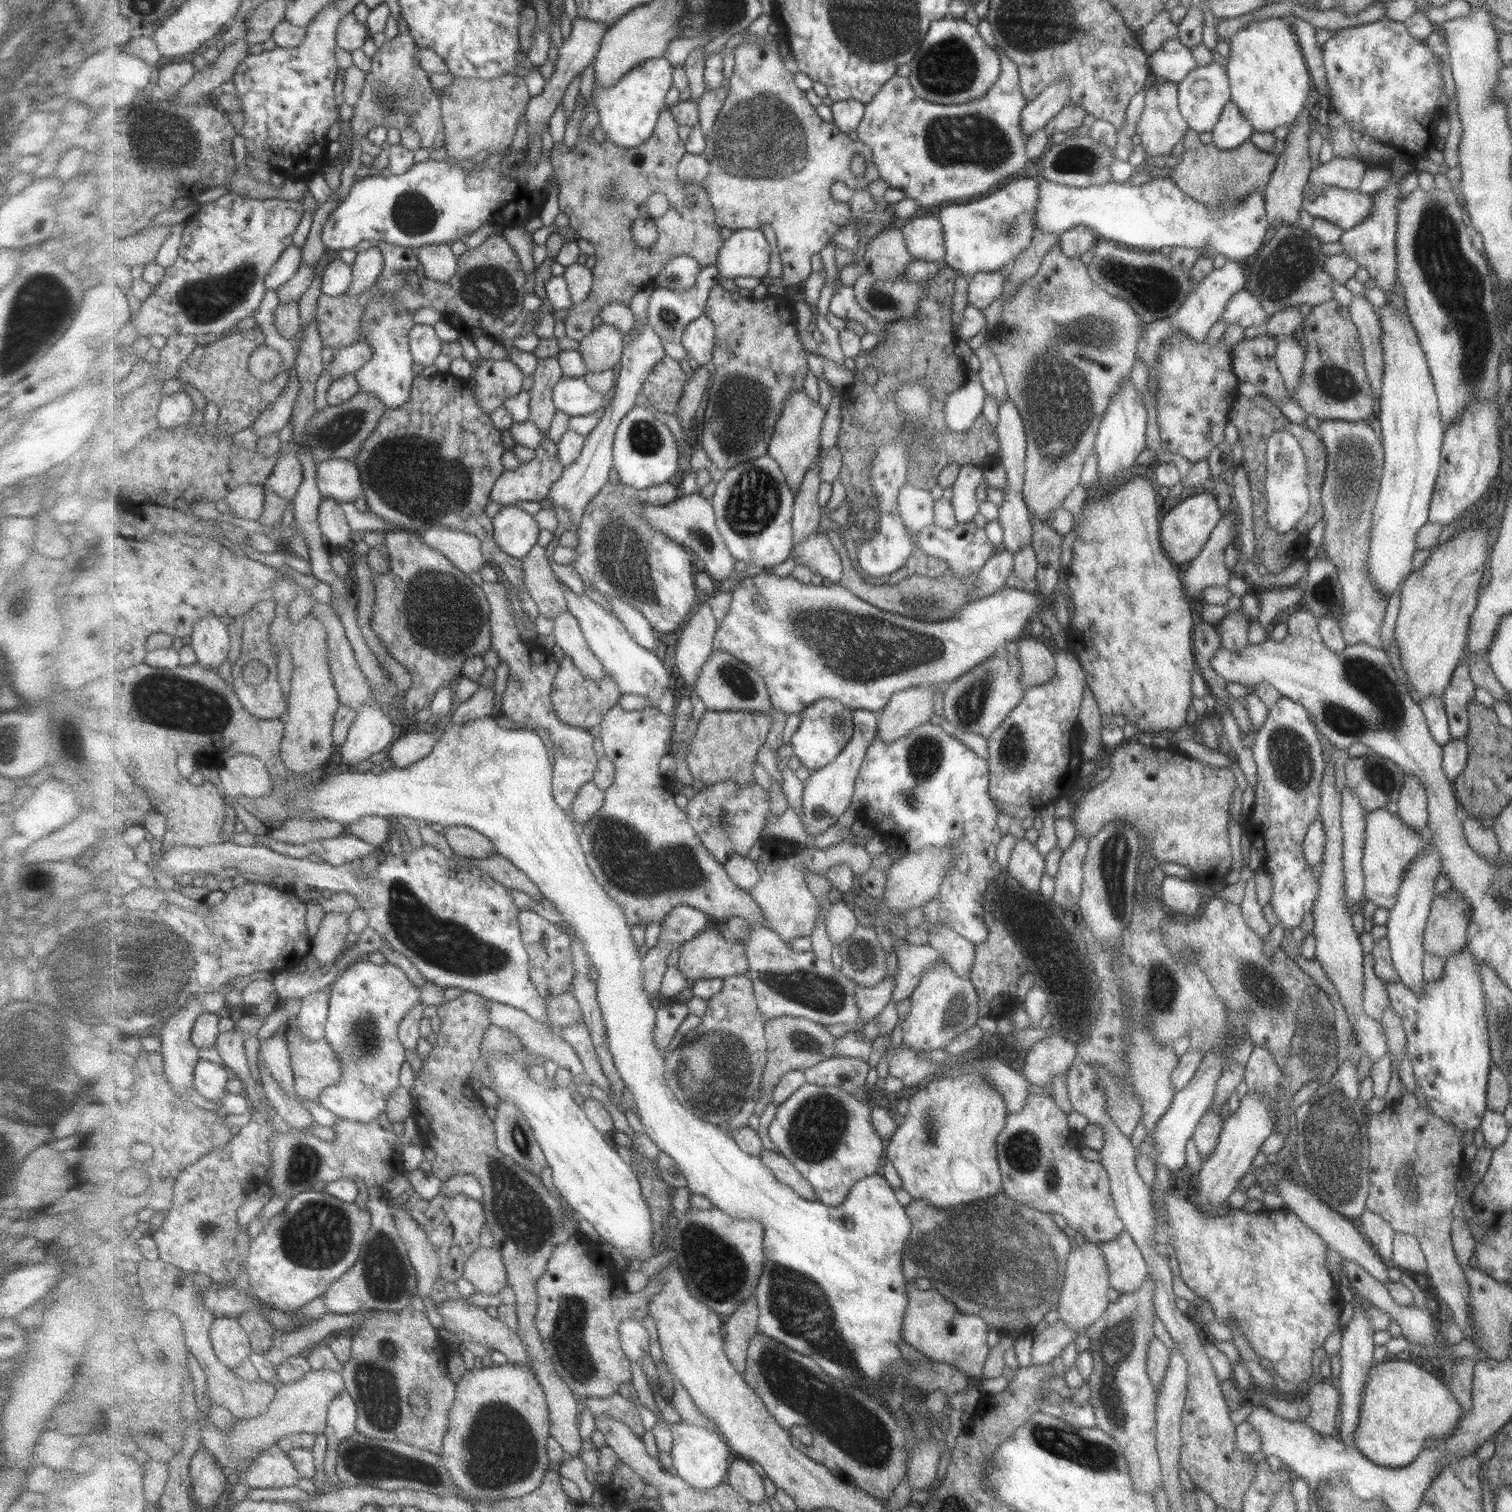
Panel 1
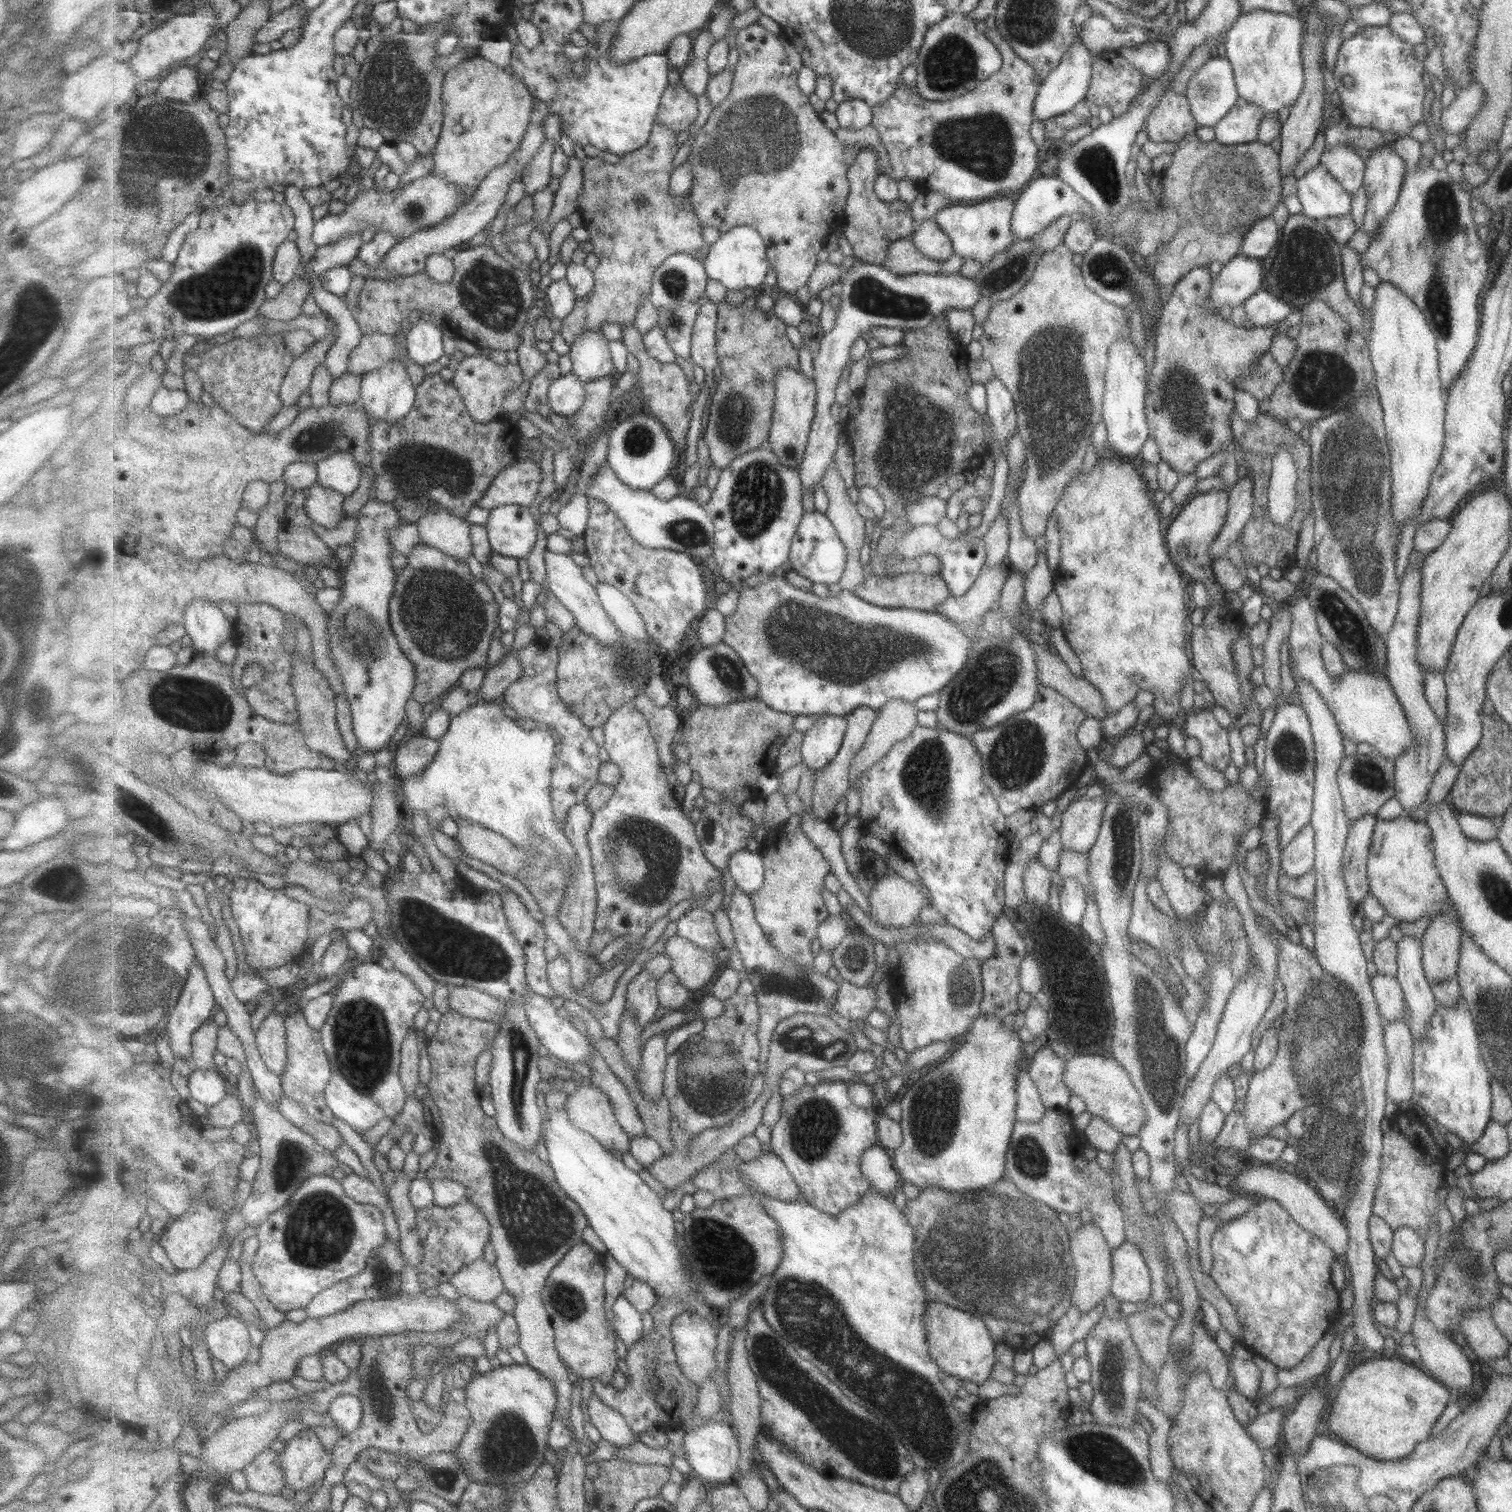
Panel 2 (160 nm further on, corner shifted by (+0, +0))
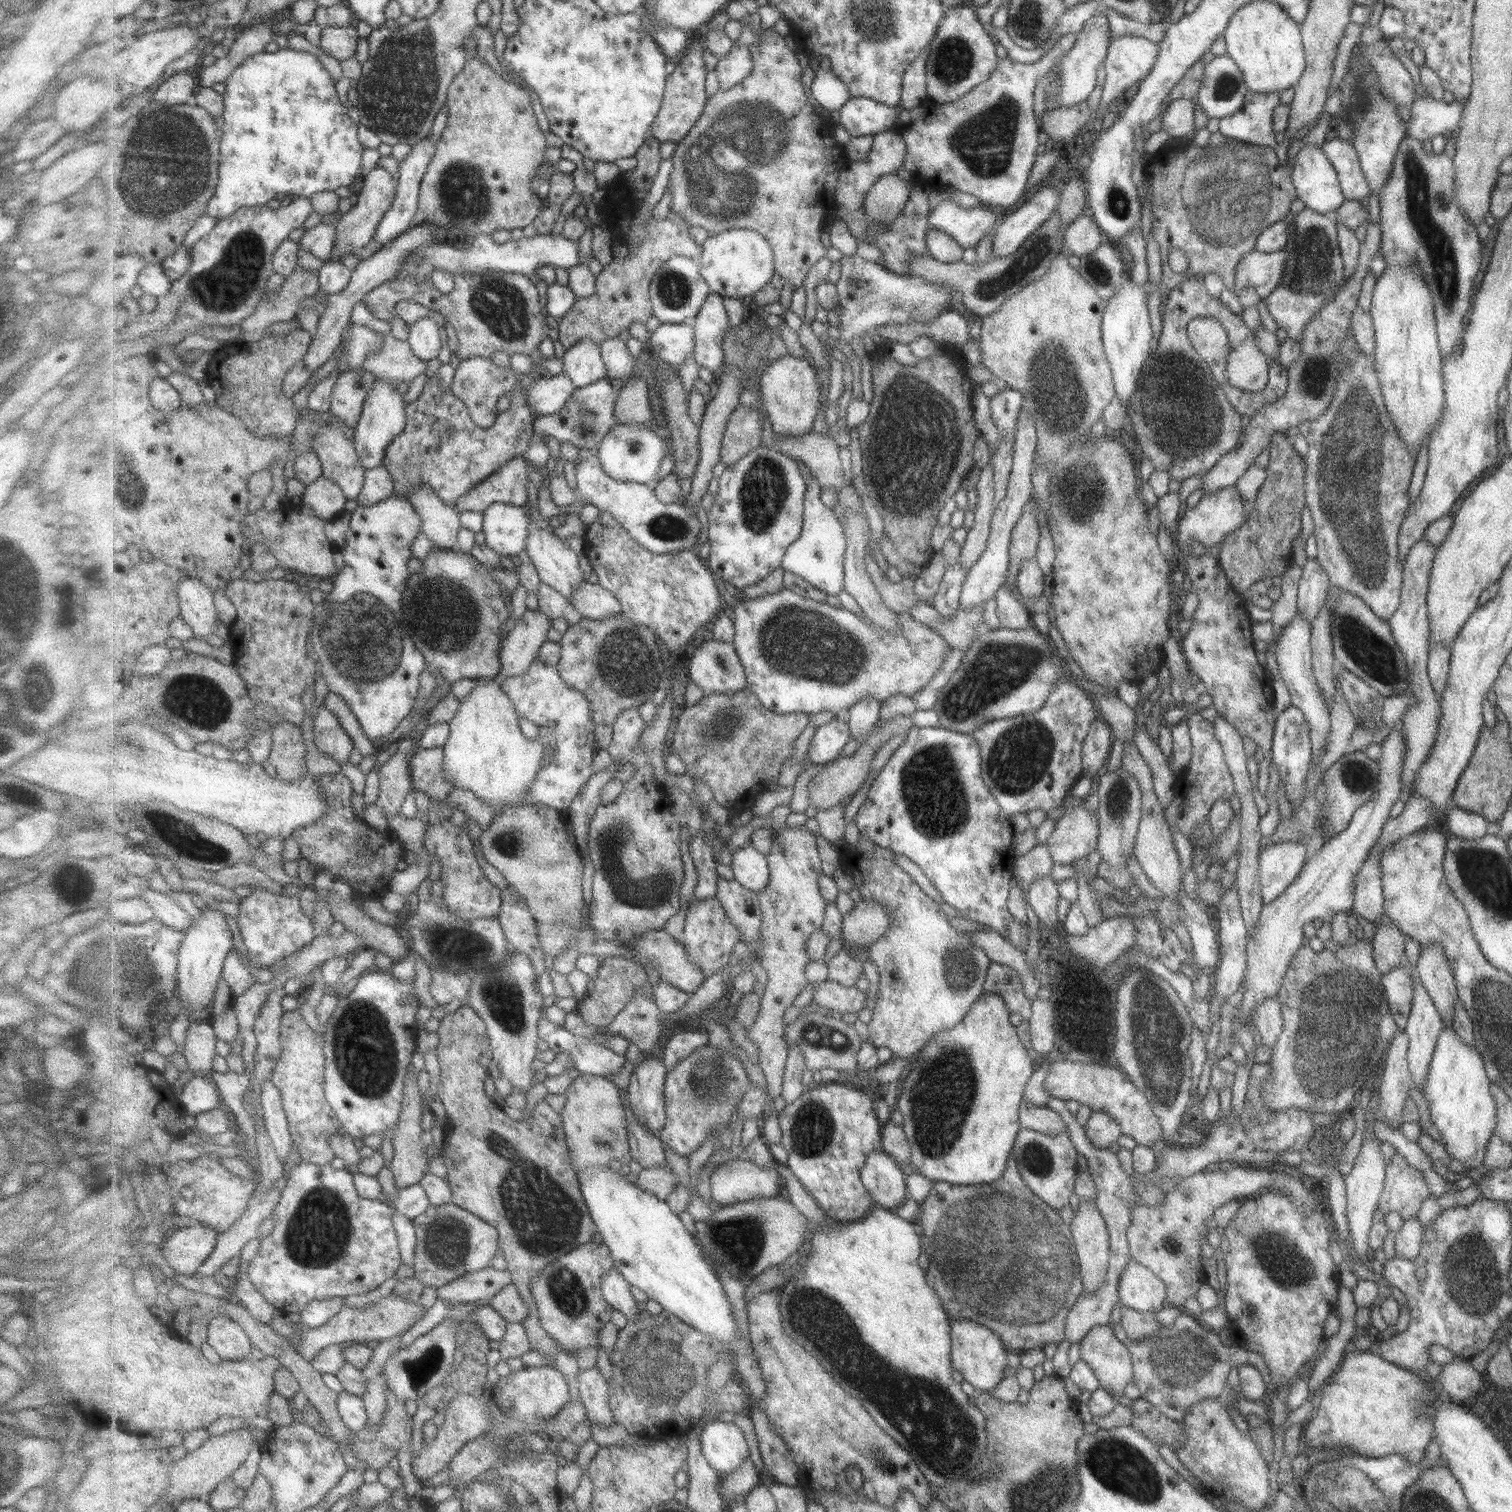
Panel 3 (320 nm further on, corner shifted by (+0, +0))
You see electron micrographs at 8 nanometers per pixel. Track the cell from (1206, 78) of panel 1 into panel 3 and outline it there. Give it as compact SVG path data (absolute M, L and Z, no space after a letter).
M1214 56L1204 64L1197 102L1208 118L1220 119L1242 107L1247 91L1240 68L1231 58Z

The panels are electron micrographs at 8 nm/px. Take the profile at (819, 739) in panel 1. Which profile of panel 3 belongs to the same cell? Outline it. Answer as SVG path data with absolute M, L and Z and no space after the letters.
M845 717L821 726L815 733L808 751L811 764L815 766L831 764L843 752L849 740L852 740L852 732Z

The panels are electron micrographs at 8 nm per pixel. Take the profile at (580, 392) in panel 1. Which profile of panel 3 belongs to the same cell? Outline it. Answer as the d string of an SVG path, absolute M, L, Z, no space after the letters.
M565 374L553 378L541 377L531 386L527 402L539 416L554 415L565 406L575 392L577 387Z

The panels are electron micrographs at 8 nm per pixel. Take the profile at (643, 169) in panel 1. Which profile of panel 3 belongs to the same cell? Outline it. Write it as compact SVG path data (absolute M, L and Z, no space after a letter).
M649 134L645 144L637 151L635 169L622 173L614 187L600 195L602 205L609 206L608 214L603 215L603 218L609 218L613 237L621 237L627 247L627 254L622 260L612 258L611 264L597 277L595 294L579 298L573 309L557 321L560 332L558 346L562 350L570 349L585 338L592 338L601 345L608 338L617 339L633 323L646 324L654 316L650 286L657 272L675 256L698 260L703 254L703 246L691 237L690 224L679 215L668 216L665 220L657 220L656 216L652 216L646 222L636 222L636 216L648 193L641 201L637 201L635 194L645 192L647 188L650 190L662 163L659 146L661 142Z

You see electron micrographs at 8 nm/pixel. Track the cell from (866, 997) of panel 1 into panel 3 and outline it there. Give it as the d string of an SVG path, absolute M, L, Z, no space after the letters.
M827 980L814 990L811 1002L842 1015L851 1013L857 1015L865 1010L868 1001L865 989Z

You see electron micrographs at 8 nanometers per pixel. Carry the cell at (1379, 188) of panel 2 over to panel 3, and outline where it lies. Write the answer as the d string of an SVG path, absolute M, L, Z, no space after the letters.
M1357 42L1357 46L1353 46L1350 52L1347 71L1338 86L1341 110L1337 112L1335 118L1337 118L1339 122L1345 122L1345 124L1350 126L1350 143L1355 149L1361 172L1369 185L1370 194L1377 194L1378 196L1378 190L1384 186L1387 177L1389 176L1397 145L1406 134L1406 124L1402 121L1401 117L1398 117L1396 104L1388 101L1378 91L1378 88L1376 87L1376 74L1370 69L1370 66L1362 57L1362 52L1359 51L1359 48L1357 47L1359 47L1359 42Z

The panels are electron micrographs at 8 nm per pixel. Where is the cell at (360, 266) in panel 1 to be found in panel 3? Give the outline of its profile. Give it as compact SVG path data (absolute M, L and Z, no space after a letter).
M425 137L417 144L412 145L411 152L407 155L407 158L399 164L398 172L400 176L396 185L396 197L393 201L393 206L389 209L389 212L385 214L383 220L381 220L378 226L377 232L373 241L370 243L368 253L377 252L389 246L393 241L397 240L403 233L410 230L414 225L415 213L418 212L418 204L420 199L420 186L425 174L427 174L430 162L436 155L437 142L433 142L430 137Z

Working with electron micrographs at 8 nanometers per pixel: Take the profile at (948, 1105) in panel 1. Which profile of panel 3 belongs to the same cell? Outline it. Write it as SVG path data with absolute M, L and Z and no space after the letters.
M984 993L980 999L977 1004L973 1004L972 1011L965 1015L959 1024L956 1024L952 1029L938 1032L925 1043L925 1046L910 1064L909 1073L902 1082L902 1089L894 1106L903 1116L904 1121L901 1125L912 1144L912 1159L908 1167L917 1168L921 1175L925 1175L935 1182L973 1186L985 1184L985 1182L987 1184L995 1182L1004 1175L1008 1167L1008 1160L1011 1158L1011 1149L1014 1146L1013 1138L1019 1130L1020 1122L1017 1122L1017 1108L1020 1108L1021 1094L1024 1094L1023 1088L1026 1087L1025 1082L1028 1082L1029 1074L1034 1071L1031 1058L1027 1056L1025 1048L1019 1044L1019 1040L1015 1036L1015 1028L1009 1024L1009 1008L1007 1008L1004 998L999 993Z

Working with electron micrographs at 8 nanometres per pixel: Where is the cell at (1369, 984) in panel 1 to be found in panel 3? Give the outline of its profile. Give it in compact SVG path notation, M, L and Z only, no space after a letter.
M1403 967L1392 968L1380 980L1385 1004L1399 1029L1406 1025L1411 1007L1412 978Z

